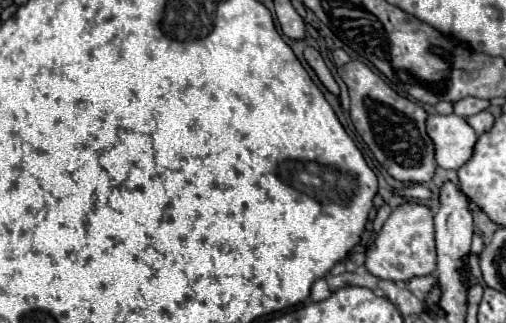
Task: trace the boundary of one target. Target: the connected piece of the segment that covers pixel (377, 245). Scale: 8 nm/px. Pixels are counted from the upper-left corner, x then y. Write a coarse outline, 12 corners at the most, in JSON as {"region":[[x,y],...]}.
{"region":[[391,210],[365,268],[383,280],[435,272],[433,212]]}

